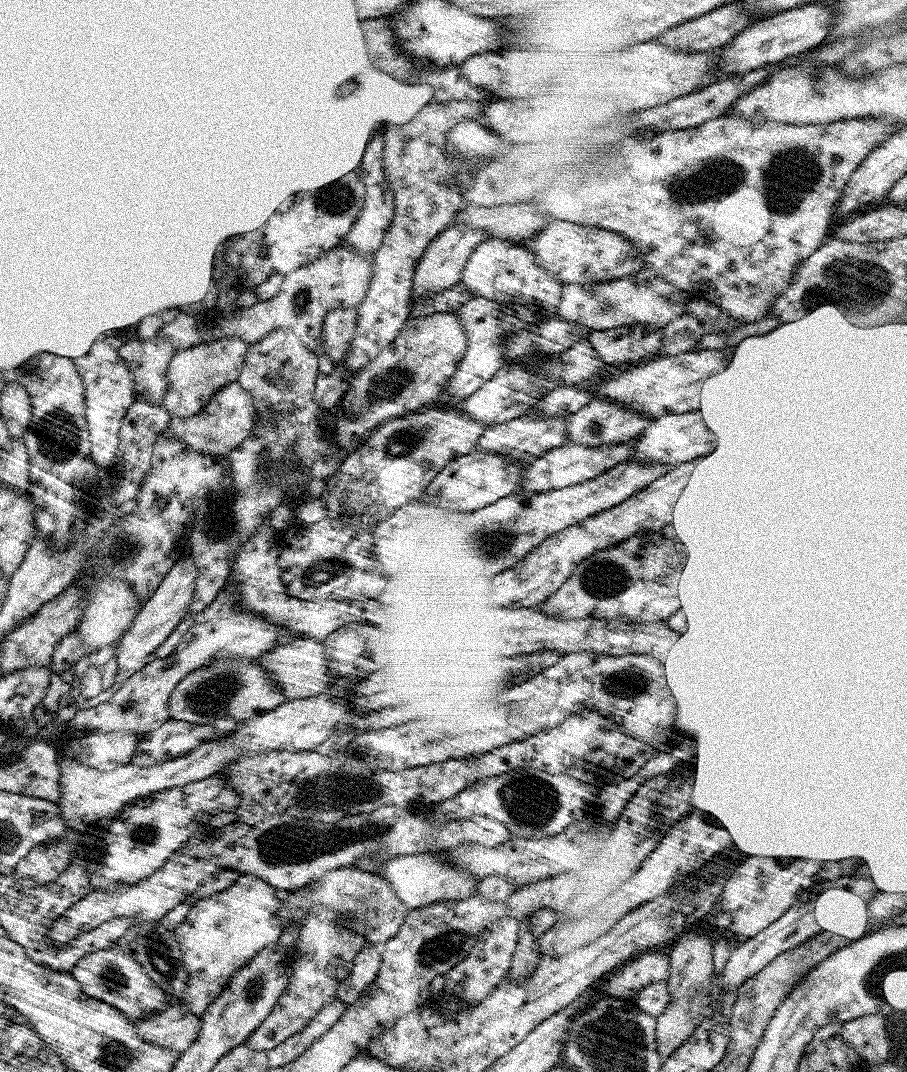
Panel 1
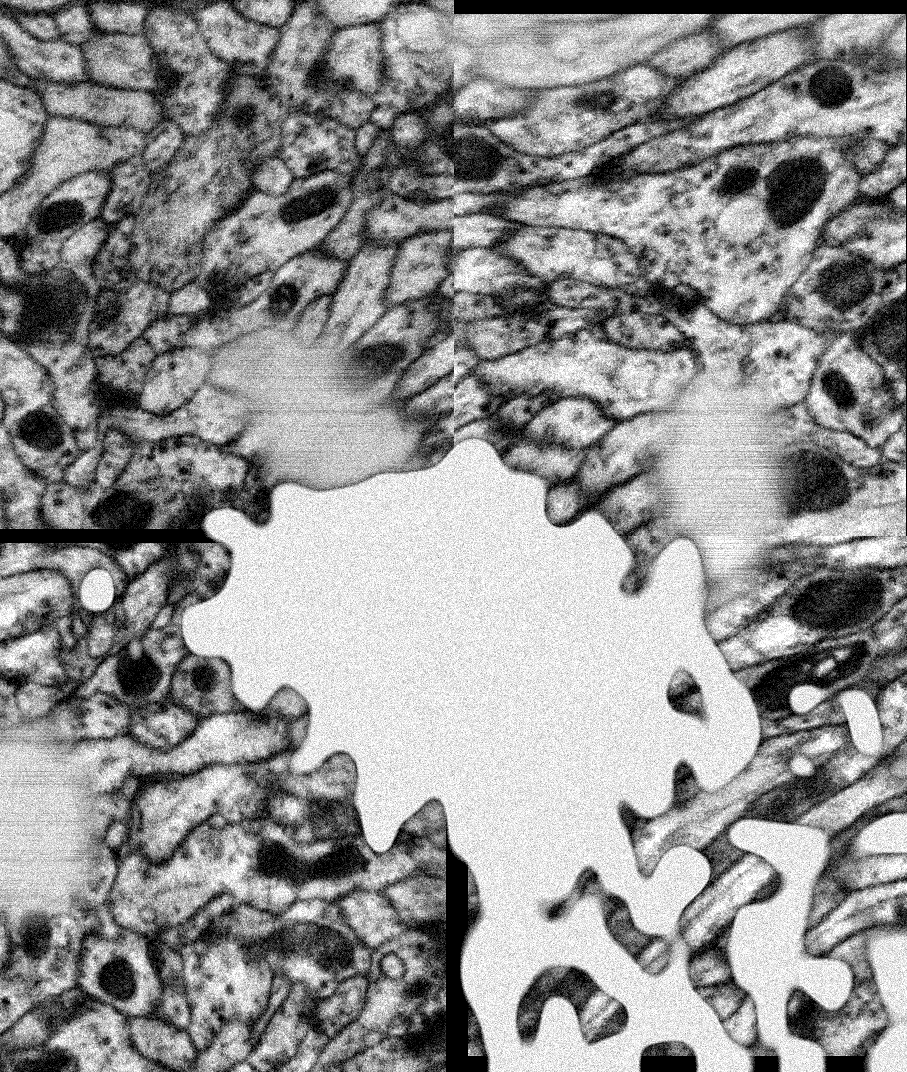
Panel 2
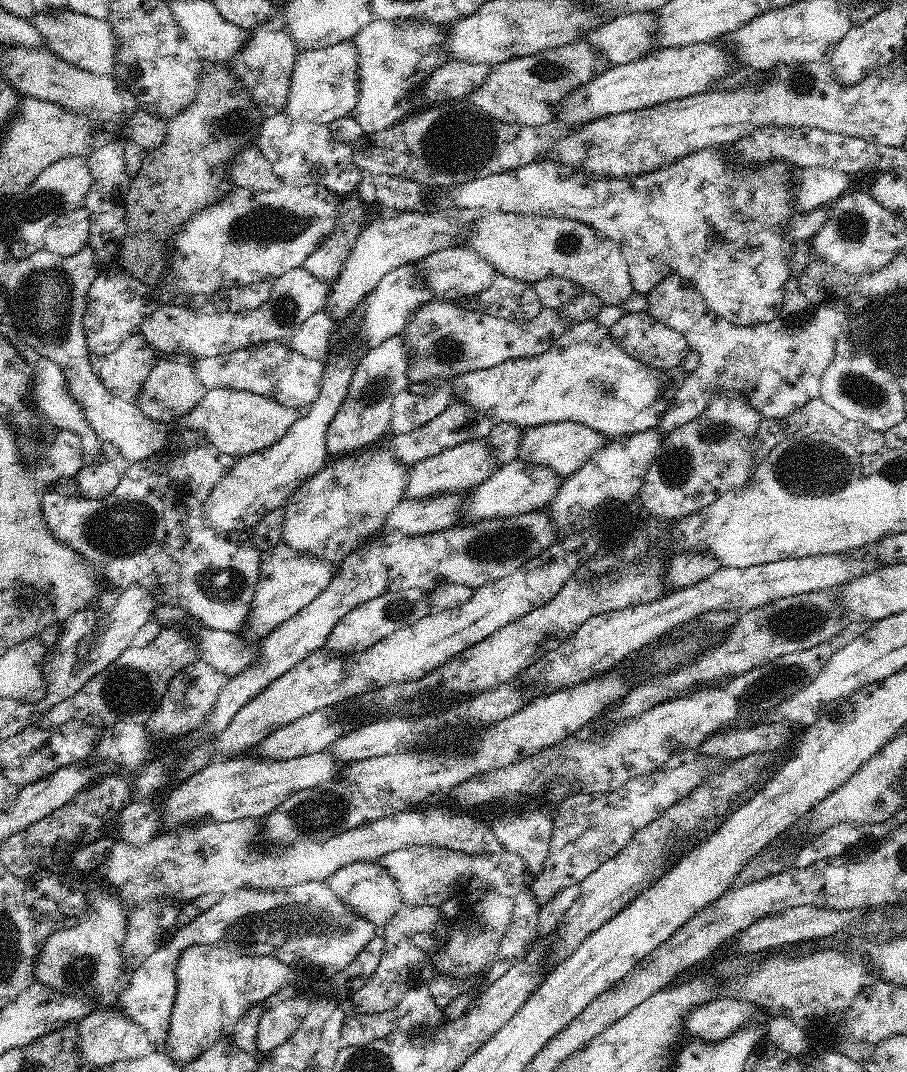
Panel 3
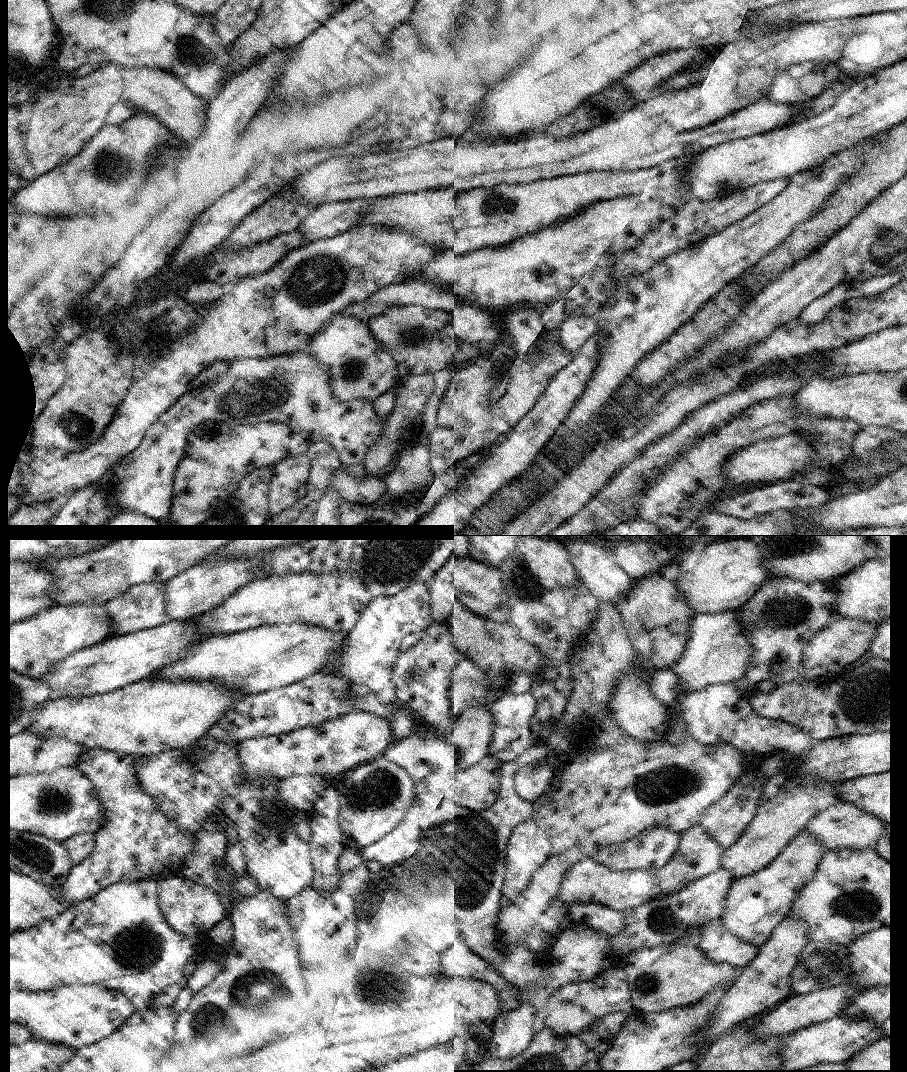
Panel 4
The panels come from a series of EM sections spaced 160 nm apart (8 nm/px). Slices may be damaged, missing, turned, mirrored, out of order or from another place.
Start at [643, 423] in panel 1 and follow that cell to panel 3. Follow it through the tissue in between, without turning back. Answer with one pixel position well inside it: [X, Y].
[564, 447]

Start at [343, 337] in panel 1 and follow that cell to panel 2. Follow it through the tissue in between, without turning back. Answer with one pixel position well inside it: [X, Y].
[310, 326]

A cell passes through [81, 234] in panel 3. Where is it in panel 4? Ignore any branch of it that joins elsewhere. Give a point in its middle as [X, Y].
[478, 788]

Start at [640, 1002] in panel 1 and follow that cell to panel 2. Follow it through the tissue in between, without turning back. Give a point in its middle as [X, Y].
[718, 1003]

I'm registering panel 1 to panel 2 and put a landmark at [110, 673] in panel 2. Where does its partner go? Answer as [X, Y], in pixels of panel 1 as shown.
[93, 716]

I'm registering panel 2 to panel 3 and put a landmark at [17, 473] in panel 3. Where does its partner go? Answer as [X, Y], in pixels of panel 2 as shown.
[21, 464]

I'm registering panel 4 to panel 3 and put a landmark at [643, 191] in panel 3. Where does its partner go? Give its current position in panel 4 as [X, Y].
[181, 751]

